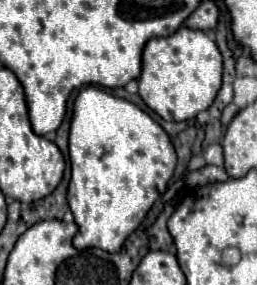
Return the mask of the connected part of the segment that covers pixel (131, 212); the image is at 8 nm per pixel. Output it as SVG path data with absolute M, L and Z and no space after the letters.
M83 87L73 103L73 119L69 133L69 161L71 181L67 189L67 201L79 227L73 245L77 249L97 247L109 253L117 253L123 241L141 225L151 205L166 191L175 171L177 155L171 139L163 127L141 111L135 103L113 97L99 87Z

